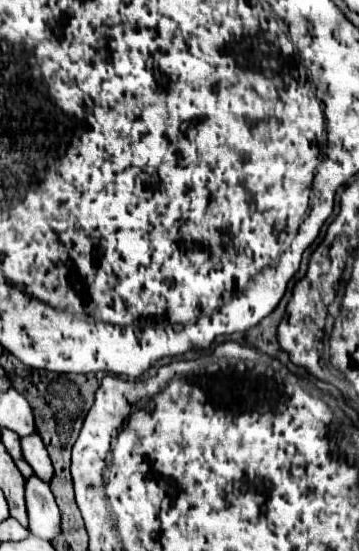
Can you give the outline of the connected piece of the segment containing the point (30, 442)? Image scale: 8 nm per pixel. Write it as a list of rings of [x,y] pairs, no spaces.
[[[37,433],[21,437],[21,451],[23,451],[25,461],[33,467],[33,473],[41,477],[43,481],[49,481],[53,475],[53,465],[41,437]]]

